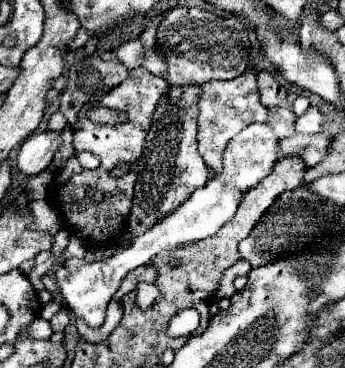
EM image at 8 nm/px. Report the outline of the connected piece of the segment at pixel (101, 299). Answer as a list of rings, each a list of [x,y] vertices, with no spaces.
[[[251,123],[251,127],[245,127],[235,139],[231,139],[223,151],[223,171],[215,175],[205,187],[195,191],[183,207],[175,209],[167,219],[159,221],[155,227],[151,227],[145,235],[133,239],[129,247],[123,251],[97,261],[97,263],[85,263],[83,259],[67,259],[59,265],[55,271],[55,281],[59,285],[59,293],[65,299],[67,307],[83,319],[91,329],[99,329],[105,321],[105,311],[109,301],[113,299],[115,291],[119,289],[123,277],[133,271],[139,265],[145,265],[151,257],[155,257],[161,251],[173,251],[179,245],[193,243],[195,239],[205,239],[215,235],[229,219],[235,215],[241,195],[255,187],[267,173],[271,173],[275,161],[277,161],[277,135],[273,129],[265,123]]]

